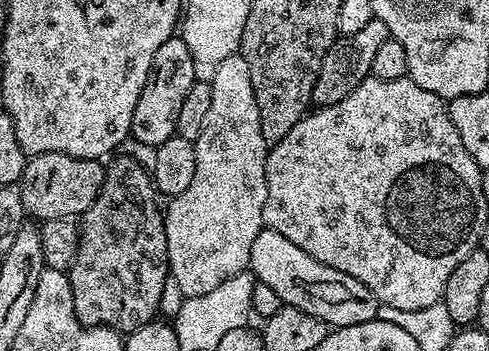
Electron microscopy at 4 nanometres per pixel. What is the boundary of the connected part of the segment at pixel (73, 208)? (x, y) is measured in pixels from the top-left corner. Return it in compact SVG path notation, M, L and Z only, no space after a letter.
M62 152L29 156L20 183L26 213L37 222L79 218L99 194L101 183L105 180L105 170L106 165L101 160L75 158Z

